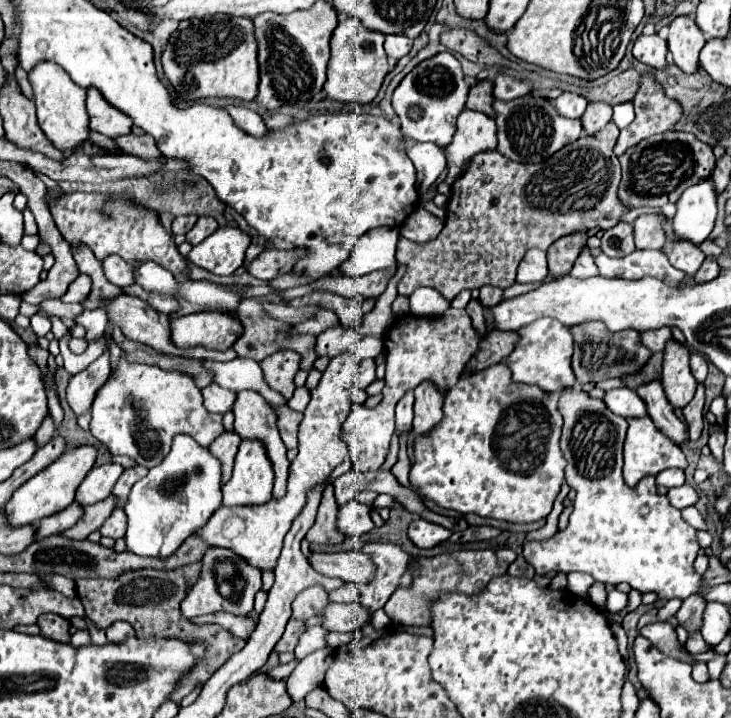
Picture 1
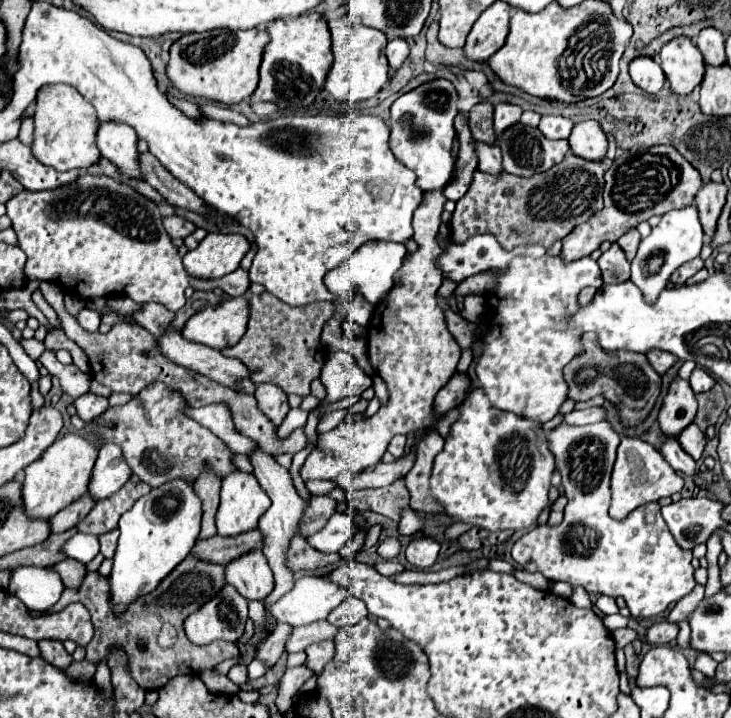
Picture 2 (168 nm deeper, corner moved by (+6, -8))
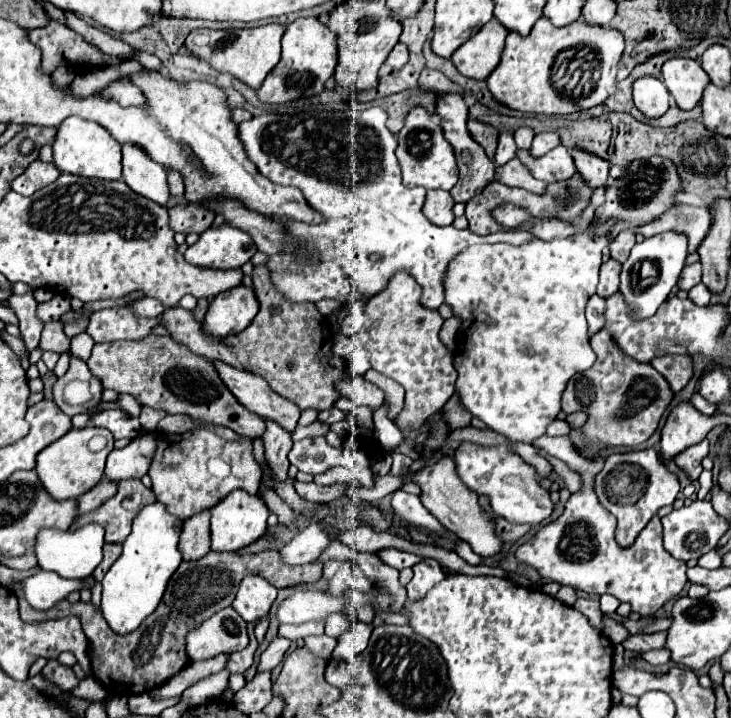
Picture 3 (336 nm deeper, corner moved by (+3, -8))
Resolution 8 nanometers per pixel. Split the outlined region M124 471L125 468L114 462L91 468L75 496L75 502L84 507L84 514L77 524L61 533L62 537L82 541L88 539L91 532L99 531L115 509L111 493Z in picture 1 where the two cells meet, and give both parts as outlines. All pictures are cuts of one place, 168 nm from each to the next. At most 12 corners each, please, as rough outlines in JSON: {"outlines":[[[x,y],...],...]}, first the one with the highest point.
{"outlines":[[[114,462],[92,467],[75,502],[85,507],[111,496],[125,468]],[[108,496],[84,507],[77,524],[64,530],[62,537],[82,541],[99,531],[115,509]]]}

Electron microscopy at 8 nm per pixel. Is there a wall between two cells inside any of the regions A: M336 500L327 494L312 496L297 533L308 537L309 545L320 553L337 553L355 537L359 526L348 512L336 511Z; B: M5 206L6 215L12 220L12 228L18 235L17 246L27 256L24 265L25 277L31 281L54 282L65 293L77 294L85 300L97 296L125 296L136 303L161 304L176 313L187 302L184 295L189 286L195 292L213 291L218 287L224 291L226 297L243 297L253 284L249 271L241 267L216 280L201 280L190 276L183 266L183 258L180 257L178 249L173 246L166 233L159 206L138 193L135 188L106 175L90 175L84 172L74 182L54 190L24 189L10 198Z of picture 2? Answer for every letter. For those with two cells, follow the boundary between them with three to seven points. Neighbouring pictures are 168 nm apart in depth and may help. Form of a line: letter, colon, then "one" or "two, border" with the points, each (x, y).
A: two, border (336, 511), (319, 530), (316, 530), (308, 537)
B: one

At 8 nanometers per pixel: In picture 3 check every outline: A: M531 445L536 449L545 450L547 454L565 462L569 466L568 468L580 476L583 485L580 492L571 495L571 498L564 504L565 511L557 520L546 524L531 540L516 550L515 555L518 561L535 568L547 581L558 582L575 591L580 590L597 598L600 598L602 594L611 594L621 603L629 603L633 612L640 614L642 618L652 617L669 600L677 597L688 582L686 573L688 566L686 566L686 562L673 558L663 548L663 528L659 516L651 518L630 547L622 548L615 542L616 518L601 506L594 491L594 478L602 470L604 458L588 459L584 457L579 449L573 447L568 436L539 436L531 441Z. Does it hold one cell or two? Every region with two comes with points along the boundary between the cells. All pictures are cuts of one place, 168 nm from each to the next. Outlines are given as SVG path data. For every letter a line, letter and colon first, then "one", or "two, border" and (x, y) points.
A: one

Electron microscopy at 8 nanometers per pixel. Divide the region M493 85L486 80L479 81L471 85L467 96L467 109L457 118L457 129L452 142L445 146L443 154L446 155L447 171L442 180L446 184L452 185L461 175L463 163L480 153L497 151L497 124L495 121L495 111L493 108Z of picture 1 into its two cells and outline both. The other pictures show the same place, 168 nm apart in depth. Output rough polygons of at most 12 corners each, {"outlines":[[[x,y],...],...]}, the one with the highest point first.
{"outlines":[[[471,85],[467,109],[495,119],[493,85]],[[466,109],[457,118],[452,142],[445,146],[452,185],[463,163],[497,151],[497,124]]]}

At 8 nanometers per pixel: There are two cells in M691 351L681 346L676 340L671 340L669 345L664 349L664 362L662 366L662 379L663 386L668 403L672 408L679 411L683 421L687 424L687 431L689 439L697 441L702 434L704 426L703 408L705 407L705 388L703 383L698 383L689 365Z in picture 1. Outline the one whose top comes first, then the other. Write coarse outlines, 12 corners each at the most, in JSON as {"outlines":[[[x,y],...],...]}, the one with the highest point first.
{"outlines":[[[674,339],[664,349],[661,384],[676,411],[699,386],[691,351]],[[699,383],[693,400],[679,410],[689,439],[697,441],[704,426],[705,388]]]}

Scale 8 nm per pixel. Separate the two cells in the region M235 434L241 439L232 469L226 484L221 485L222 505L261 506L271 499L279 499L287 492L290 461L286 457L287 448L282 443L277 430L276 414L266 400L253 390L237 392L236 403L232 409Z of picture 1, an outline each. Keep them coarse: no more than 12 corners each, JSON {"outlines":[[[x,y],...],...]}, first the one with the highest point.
{"outlines":[[[253,390],[237,392],[232,409],[241,440],[265,447],[274,469],[272,499],[287,492],[290,461],[276,414]],[[241,440],[222,505],[272,499],[274,469],[265,447]]]}

